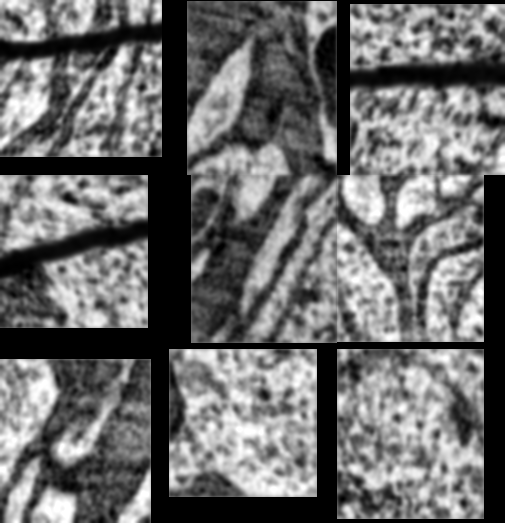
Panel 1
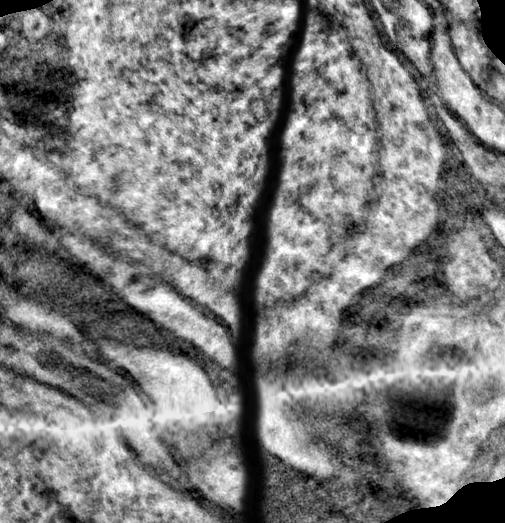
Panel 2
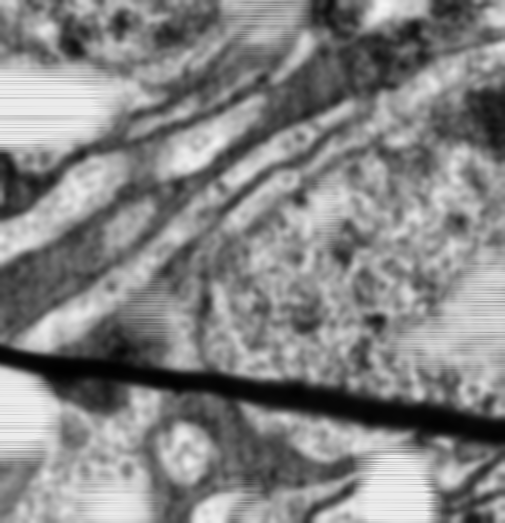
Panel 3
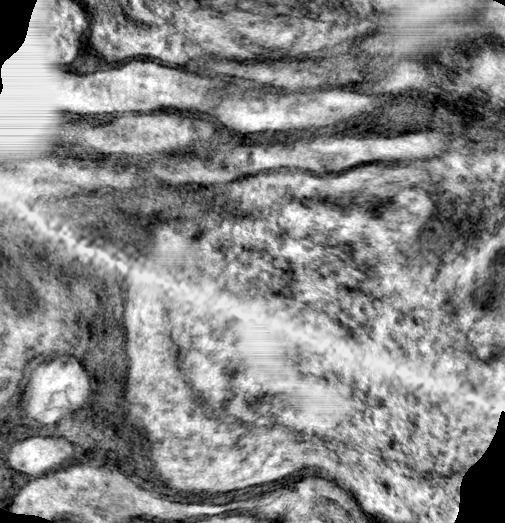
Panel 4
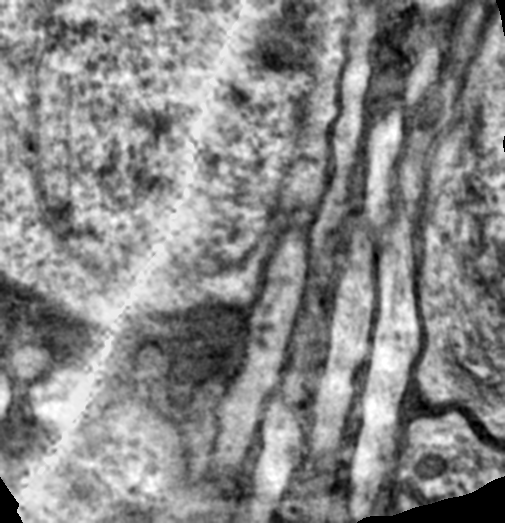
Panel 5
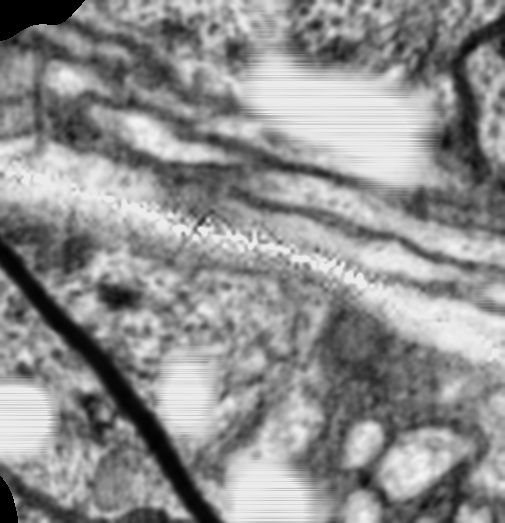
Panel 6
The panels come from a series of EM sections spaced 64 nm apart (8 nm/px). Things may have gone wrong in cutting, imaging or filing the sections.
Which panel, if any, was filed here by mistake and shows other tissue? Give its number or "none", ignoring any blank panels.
none

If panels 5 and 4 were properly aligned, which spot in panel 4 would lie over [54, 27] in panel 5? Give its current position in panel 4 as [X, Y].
[408, 449]

